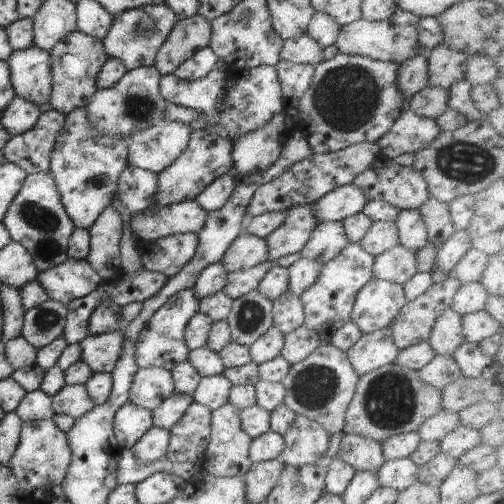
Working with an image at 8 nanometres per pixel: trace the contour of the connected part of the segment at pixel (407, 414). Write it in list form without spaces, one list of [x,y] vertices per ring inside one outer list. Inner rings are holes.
[[[392,363],[360,375],[356,392],[345,414],[342,434],[355,434],[383,443],[402,433],[417,432],[420,425],[442,409],[441,391],[420,380],[418,371]]]

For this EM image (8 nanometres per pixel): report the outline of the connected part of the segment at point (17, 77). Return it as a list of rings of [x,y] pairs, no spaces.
[[[32,45],[12,52],[5,61],[15,94],[36,104],[41,113],[52,110],[50,95],[53,80],[49,52]]]

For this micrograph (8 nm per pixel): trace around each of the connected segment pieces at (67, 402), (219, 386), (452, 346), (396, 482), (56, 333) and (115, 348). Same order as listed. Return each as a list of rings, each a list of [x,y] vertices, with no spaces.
[[[64,385],[56,396],[52,396],[52,410],[55,414],[72,416],[74,420],[94,408],[94,400],[88,396],[84,385]]]
[[[226,376],[202,377],[200,384],[192,394],[192,400],[194,403],[205,406],[208,410],[214,411],[229,402],[228,396],[232,386],[233,384],[230,384],[230,380]]]
[[[452,307],[446,308],[434,322],[434,328],[427,341],[438,355],[452,356],[456,348],[465,341],[461,316],[454,312]]]
[[[410,457],[384,461],[378,470],[378,482],[380,487],[393,488],[396,492],[402,492],[410,488],[418,481],[418,468]]]
[[[48,299],[40,306],[25,311],[21,335],[34,348],[40,350],[62,337],[67,318],[66,305]]]
[[[122,320],[122,326],[116,332],[88,335],[79,344],[81,359],[90,367],[93,373],[111,373],[122,356],[122,344],[124,344],[124,330],[130,324],[128,320]]]

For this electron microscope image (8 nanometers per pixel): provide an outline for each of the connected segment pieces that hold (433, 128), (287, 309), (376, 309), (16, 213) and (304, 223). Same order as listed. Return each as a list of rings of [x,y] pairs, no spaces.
[[[404,109],[388,134],[384,134],[376,143],[381,157],[393,158],[415,154],[436,140],[440,133],[435,119],[424,118],[414,111]]]
[[[286,291],[280,298],[273,300],[273,326],[282,334],[292,332],[304,324],[304,309],[300,297]]]
[[[373,278],[357,292],[351,321],[362,334],[388,328],[406,302],[403,285]]]
[[[49,170],[26,177],[20,192],[12,200],[3,223],[12,240],[21,244],[30,253],[39,272],[62,264],[69,257],[69,238],[75,226],[64,210],[57,184]]]
[[[312,205],[295,206],[285,212],[284,224],[265,238],[268,246],[266,258],[268,262],[274,263],[279,258],[299,253],[318,224],[312,216]]]

